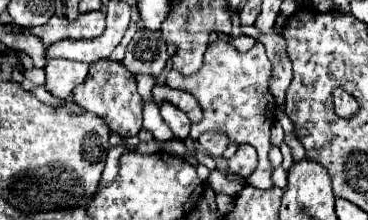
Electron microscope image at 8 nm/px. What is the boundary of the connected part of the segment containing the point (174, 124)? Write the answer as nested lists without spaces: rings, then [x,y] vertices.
[[[162,101],[160,103],[160,115],[178,139],[186,139],[190,135],[190,125],[192,123],[190,123],[188,115],[182,113],[176,105],[172,105],[168,101]]]

